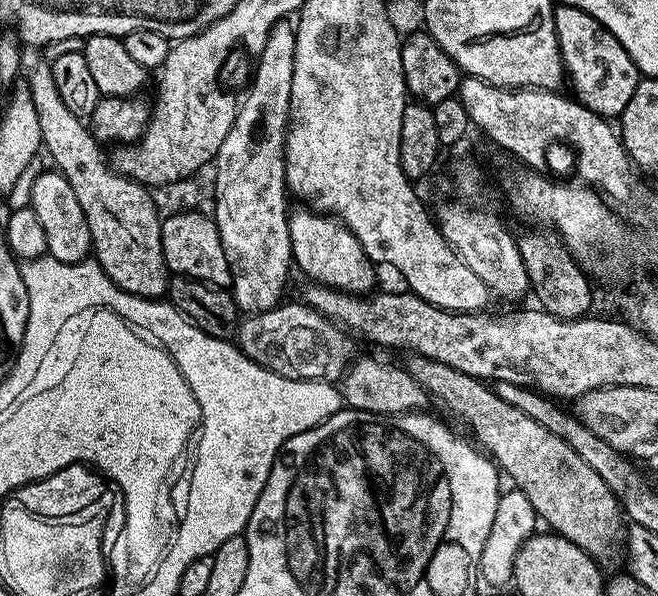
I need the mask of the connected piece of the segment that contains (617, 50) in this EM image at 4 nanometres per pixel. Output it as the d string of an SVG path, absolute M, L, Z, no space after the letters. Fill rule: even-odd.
M562 2L554 7L554 30L558 34L567 83L572 83L571 95L599 116L619 118L642 79L642 73L634 66L630 54L626 54L622 42L598 18L586 14L586 10Z

